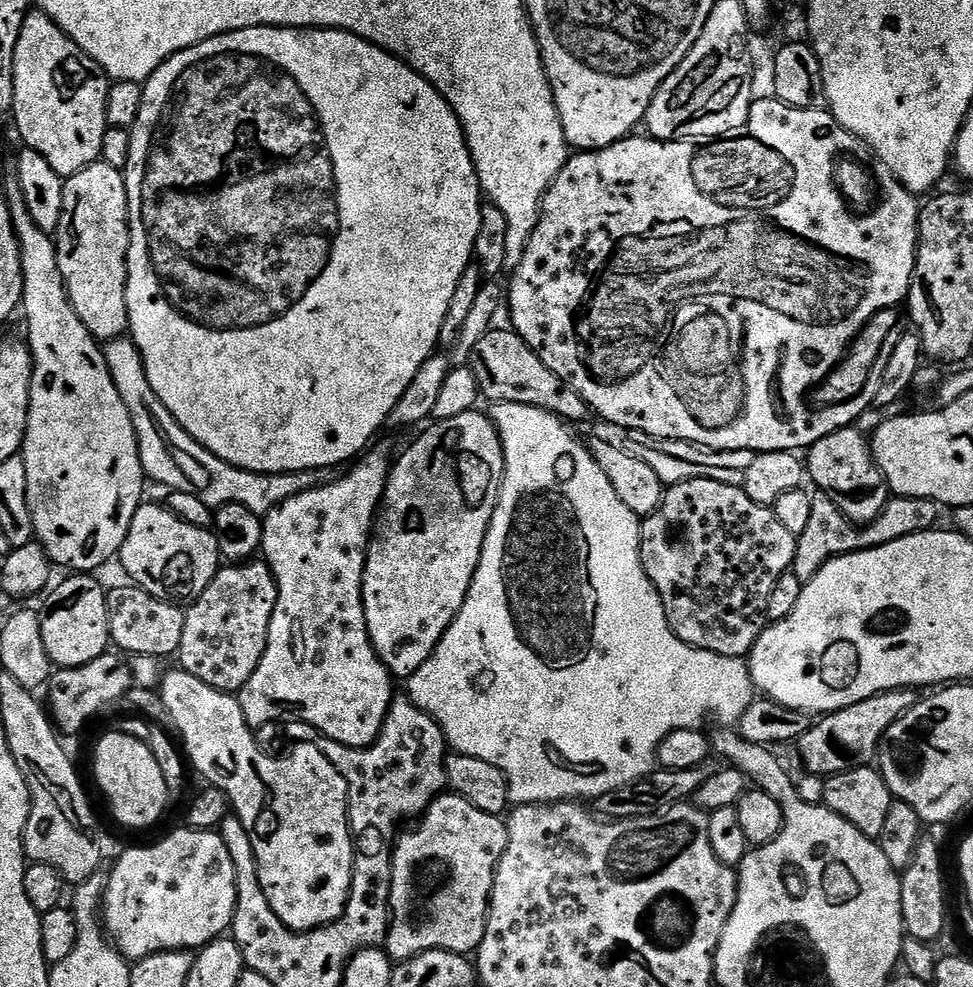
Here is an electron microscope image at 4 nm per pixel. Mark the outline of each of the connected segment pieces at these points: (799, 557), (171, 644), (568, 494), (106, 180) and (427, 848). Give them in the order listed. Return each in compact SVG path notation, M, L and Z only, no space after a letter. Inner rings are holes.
M817 491L810 506L810 522L796 541L796 553L790 570L798 579L807 582L818 574L818 570L822 570L826 561L833 560L835 556L877 548L910 534L933 531L937 527L939 511L941 509L934 500L909 500L907 496L896 496L889 499L888 506L882 510L882 514L878 514L878 518L874 518L874 522L859 525L847 520L827 494Z
M127 587L111 589L108 592L111 643L124 654L175 657L182 646L185 609L173 601L150 594L145 588Z
M497 403L495 408L496 417L494 417L494 423L496 429L500 431L500 441L504 447L504 478L500 482L500 501L496 504L496 509L492 515L492 521L486 534L484 549L480 555L480 564L476 568L476 573L472 579L470 590L464 599L462 610L454 617L452 625L445 630L444 637L441 638L439 646L432 652L432 657L407 681L409 692L407 692L407 695L413 704L416 704L428 716L433 716L436 719L437 724L440 725L440 729L444 732L445 741L447 741L455 751L466 754L467 756L473 756L474 758L482 758L482 762L490 762L490 766L498 766L498 770L502 770L502 774L508 783L508 798L513 805L557 804L559 800L594 802L602 794L610 794L610 790L618 790L618 786L626 786L635 780L643 780L645 776L649 775L656 764L656 748L674 730L694 728L703 725L702 722L707 716L712 720L716 720L712 722L720 726L739 725L742 714L746 714L746 706L750 706L754 699L752 675L748 672L747 663L737 663L733 657L719 656L713 652L695 648L676 637L674 630L670 626L670 622L666 618L666 610L664 609L662 598L658 594L656 587L650 582L650 578L642 566L642 558L640 557L641 521L632 513L630 506L626 506L626 502L622 502L622 498L618 498L618 494L614 494L614 486L610 486L610 478L606 478L606 474L598 466L598 462L592 457L591 451L589 451L585 445L583 448L583 446L576 441L575 434L568 429L571 427L560 417L556 416L555 413L547 412L541 408L531 408L530 406L522 406L521 404L502 403Z
M97 162L65 179L62 194L62 222L54 233L54 239L58 266L62 270L68 297L78 318L82 318L86 330L90 330L90 334L100 342L121 339L128 332L126 286L128 285L128 247L130 246L128 199L124 173L121 169Z
M455 794L437 796L419 824L420 828L405 836L403 833L394 844L394 856L399 864L392 873L392 910L399 919L401 916L408 921L391 925L392 937L387 941L386 951L397 961L425 952L427 948L475 953L486 930L496 867L508 845L508 825L501 817L486 814ZM424 864L433 872L428 880L432 889L425 900L420 889L424 884L420 877ZM420 927L424 927L429 936L418 943Z

